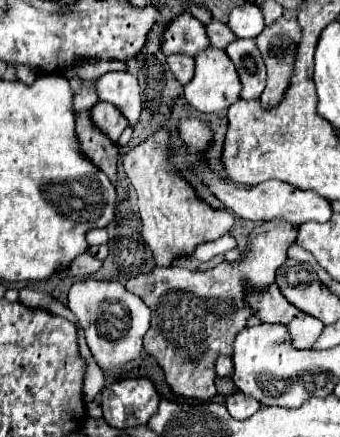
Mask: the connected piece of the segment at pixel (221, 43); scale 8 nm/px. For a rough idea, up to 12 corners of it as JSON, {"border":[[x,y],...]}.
{"border":[[219,21],[205,25],[213,47],[235,41],[233,31]]}

